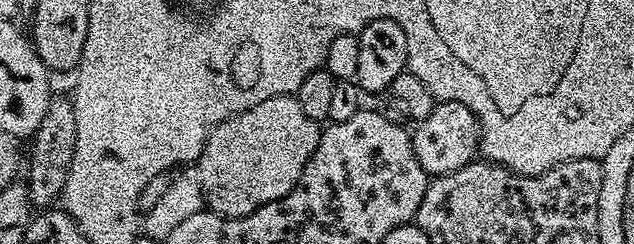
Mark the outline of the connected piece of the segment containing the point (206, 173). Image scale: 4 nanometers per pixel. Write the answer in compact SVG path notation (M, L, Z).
M293 94L273 95L268 97L268 101L260 101L260 105L252 105L252 109L225 119L206 138L202 155L196 164L205 206L216 215L238 219L272 201L283 199L297 185L306 162L317 149L319 134L319 124L304 114L304 109L300 109L300 101Z

